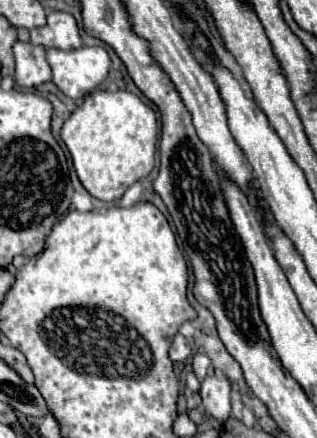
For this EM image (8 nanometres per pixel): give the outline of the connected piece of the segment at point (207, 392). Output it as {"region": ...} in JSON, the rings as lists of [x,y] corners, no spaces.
{"region":[[[215,374],[215,376],[207,376],[201,382],[201,400],[203,400],[203,408],[207,412],[207,416],[225,422],[231,416],[231,402],[229,402],[229,394],[231,394],[231,384],[225,376]]]}

